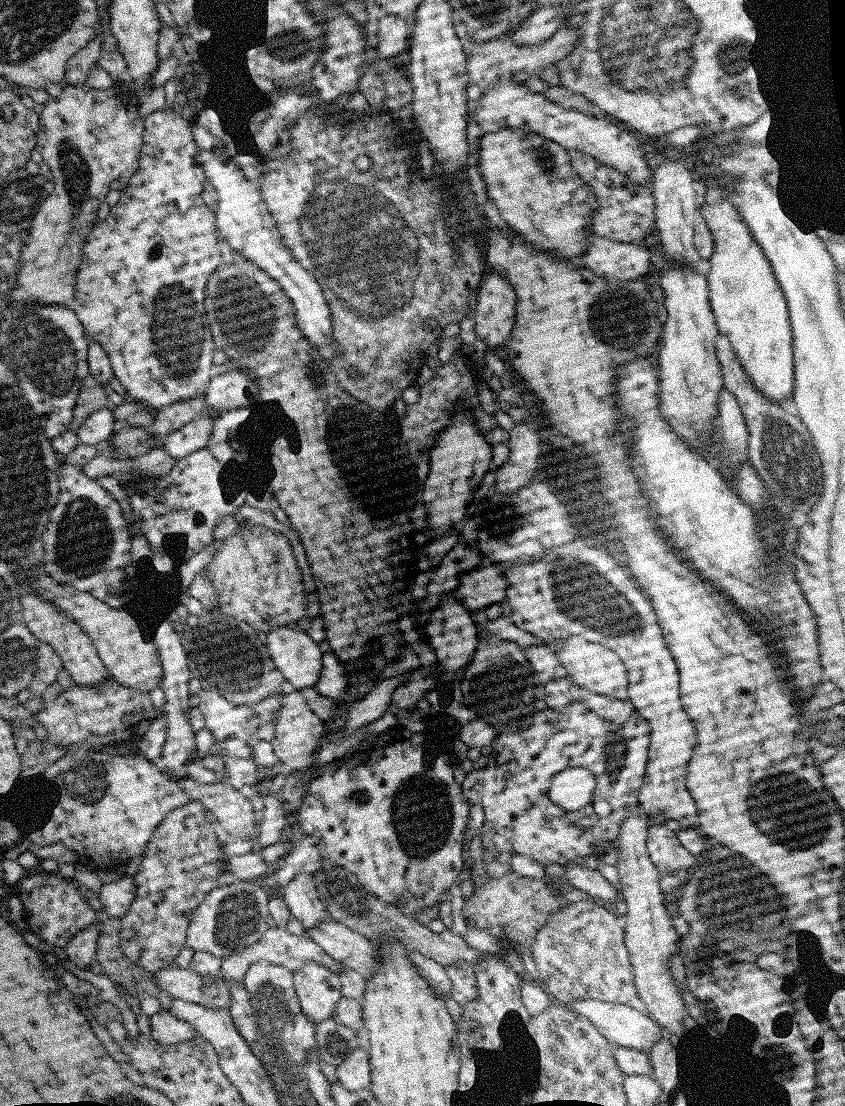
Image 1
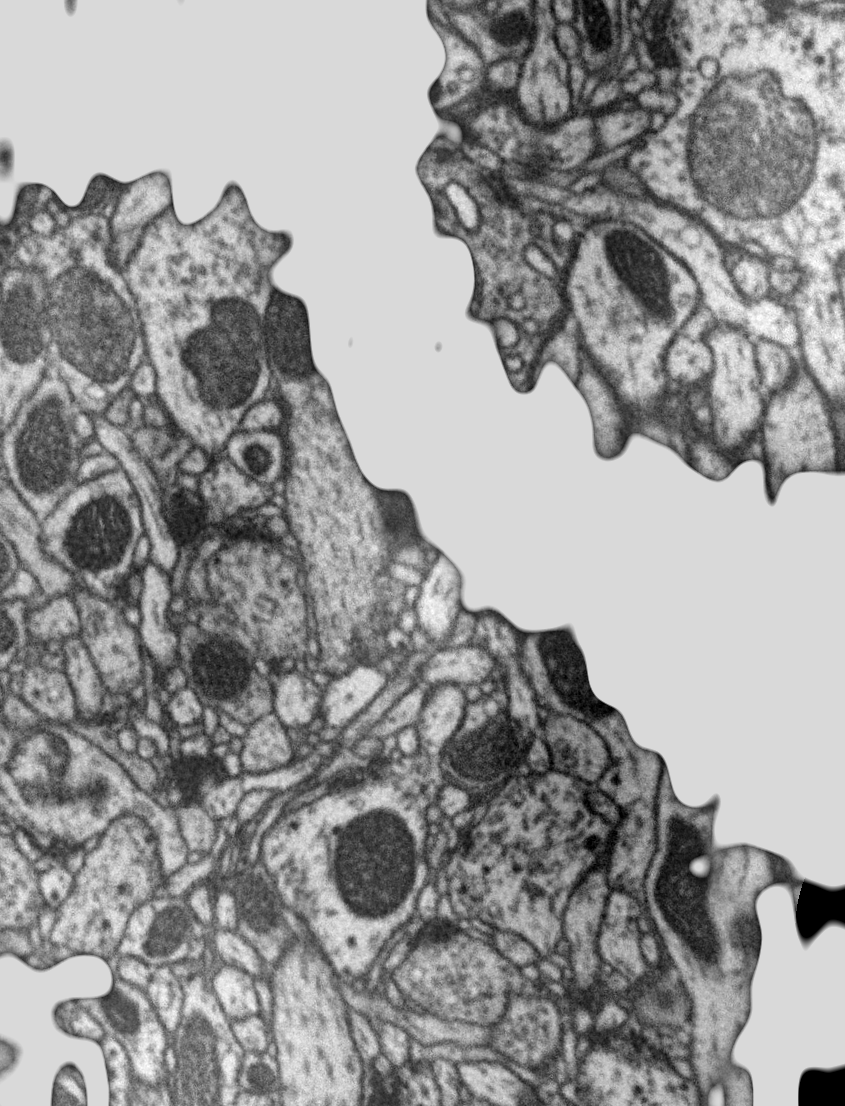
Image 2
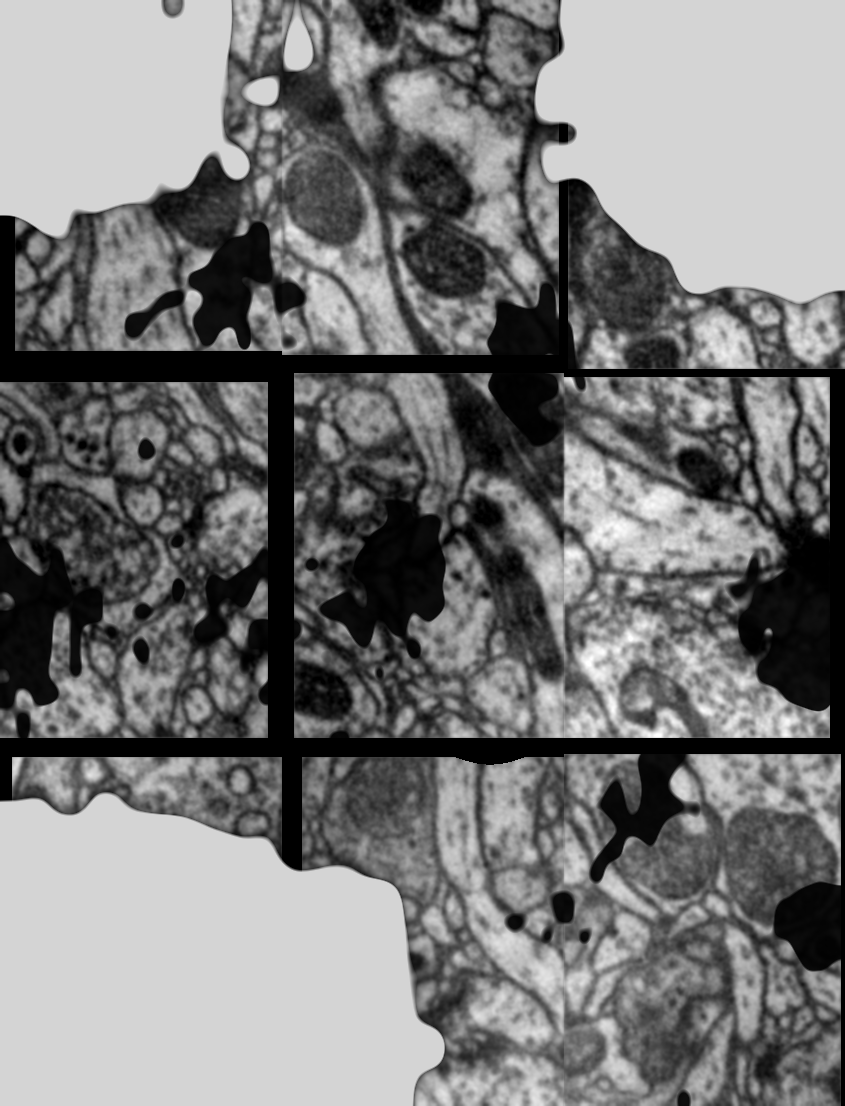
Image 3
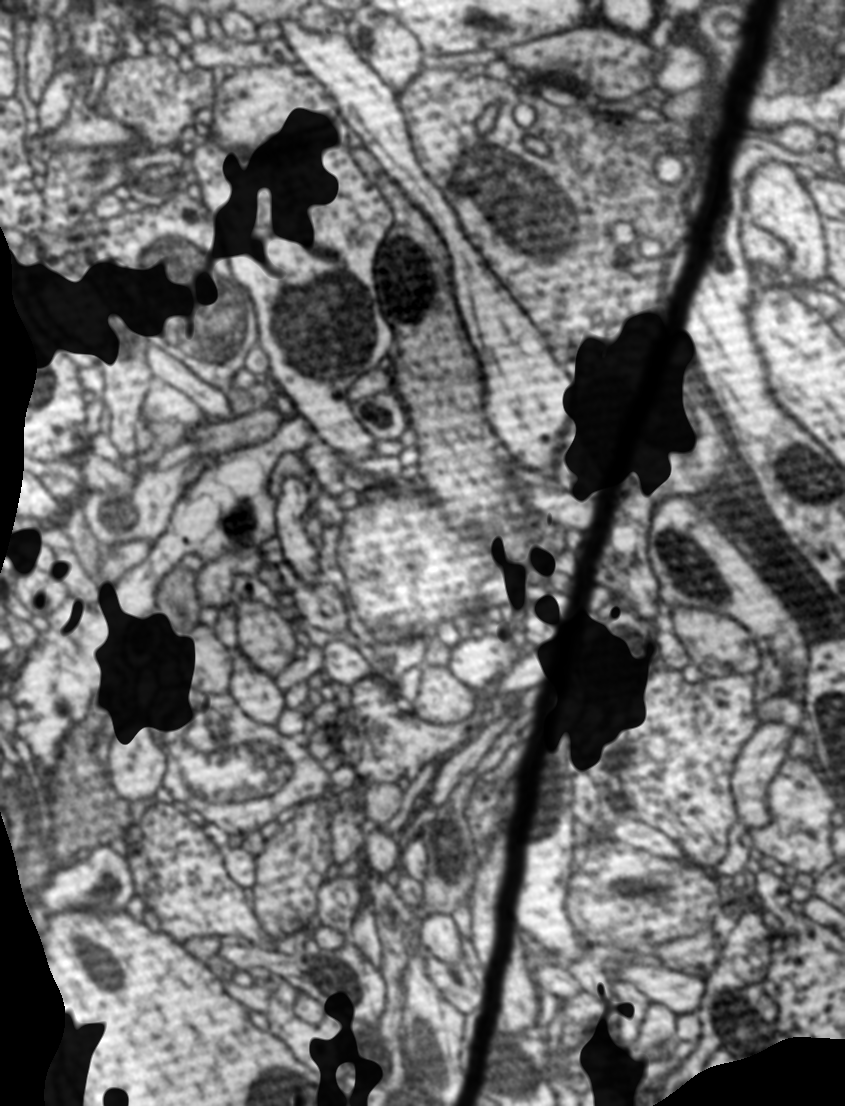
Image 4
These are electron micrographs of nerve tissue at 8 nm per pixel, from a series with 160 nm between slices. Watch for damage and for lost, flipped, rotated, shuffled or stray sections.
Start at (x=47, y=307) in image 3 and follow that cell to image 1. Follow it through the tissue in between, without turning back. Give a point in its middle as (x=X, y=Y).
(x=319, y=992)

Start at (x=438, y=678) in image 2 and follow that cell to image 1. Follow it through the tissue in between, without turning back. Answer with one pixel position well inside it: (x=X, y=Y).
(x=486, y=585)

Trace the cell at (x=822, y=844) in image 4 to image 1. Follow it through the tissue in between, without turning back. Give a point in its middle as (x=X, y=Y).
(x=664, y=847)

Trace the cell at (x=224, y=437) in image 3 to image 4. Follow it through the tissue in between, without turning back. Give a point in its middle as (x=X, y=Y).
(x=321, y=605)

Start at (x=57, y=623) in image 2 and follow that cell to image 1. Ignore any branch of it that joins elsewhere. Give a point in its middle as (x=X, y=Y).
(x=49, y=666)

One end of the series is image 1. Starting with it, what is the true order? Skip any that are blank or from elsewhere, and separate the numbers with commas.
1, 2, 4, 3

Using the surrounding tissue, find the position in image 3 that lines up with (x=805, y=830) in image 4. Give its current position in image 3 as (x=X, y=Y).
(x=460, y=632)

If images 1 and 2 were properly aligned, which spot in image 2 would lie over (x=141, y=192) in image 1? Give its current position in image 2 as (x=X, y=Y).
(x=230, y=199)

